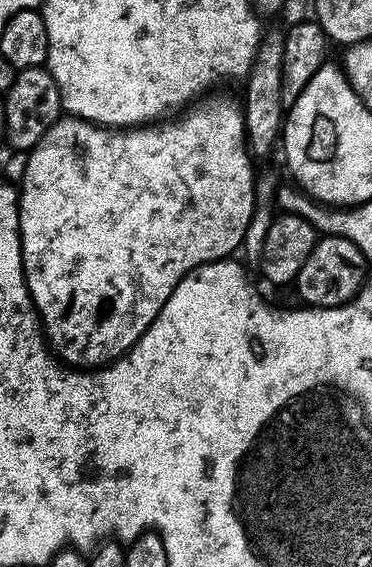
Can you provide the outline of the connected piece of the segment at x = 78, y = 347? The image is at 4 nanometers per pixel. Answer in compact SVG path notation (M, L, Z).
M212 95L194 102L176 117L140 127L118 129L88 123L86 119L62 117L51 125L51 129L47 129L45 136L28 152L26 159L29 160L25 163L25 172L21 175L21 183L19 182L17 204L17 227L21 230L21 264L25 270L29 296L33 298L33 307L37 311L37 318L41 320L46 344L62 364L73 369L93 369L124 355L155 321L181 278L190 275L204 263L230 258L234 254L233 250L237 251L242 246L248 223L252 219L255 180L255 172L249 164L251 152L245 138L245 113L242 104L238 100L236 103L231 96Z

